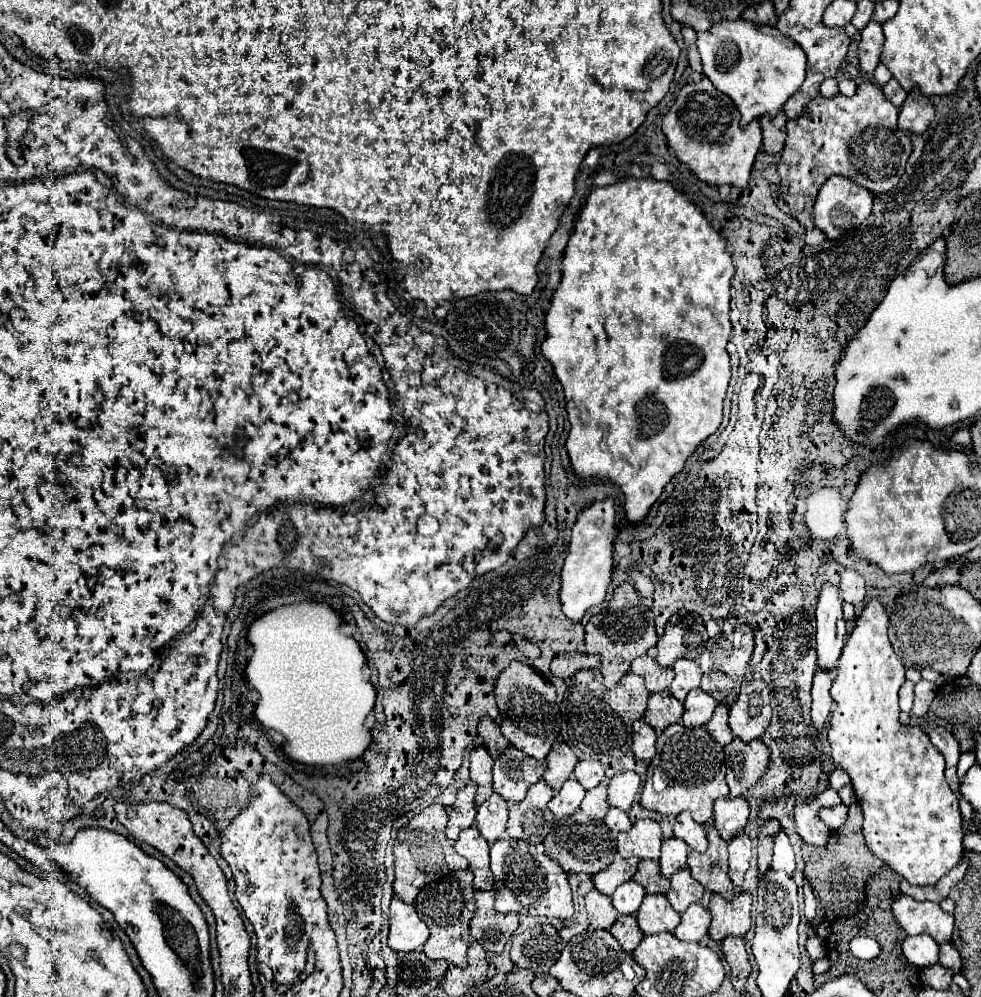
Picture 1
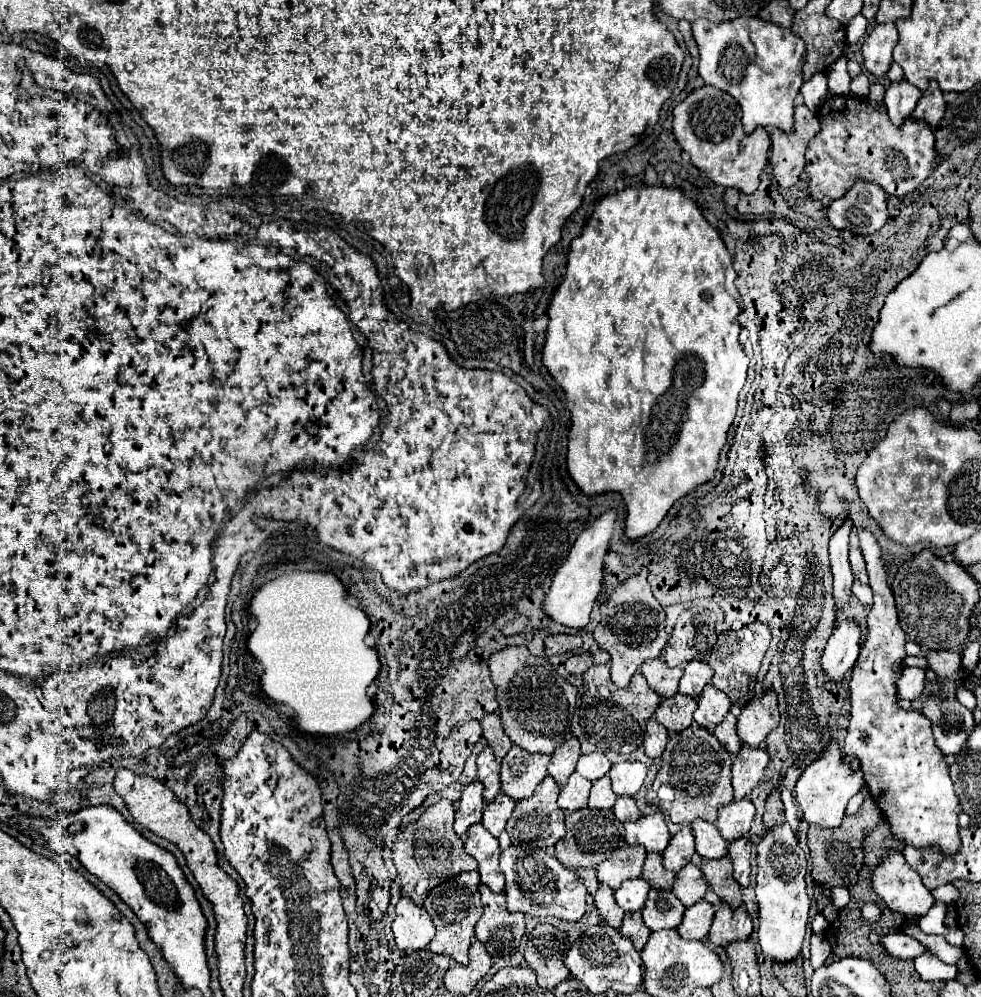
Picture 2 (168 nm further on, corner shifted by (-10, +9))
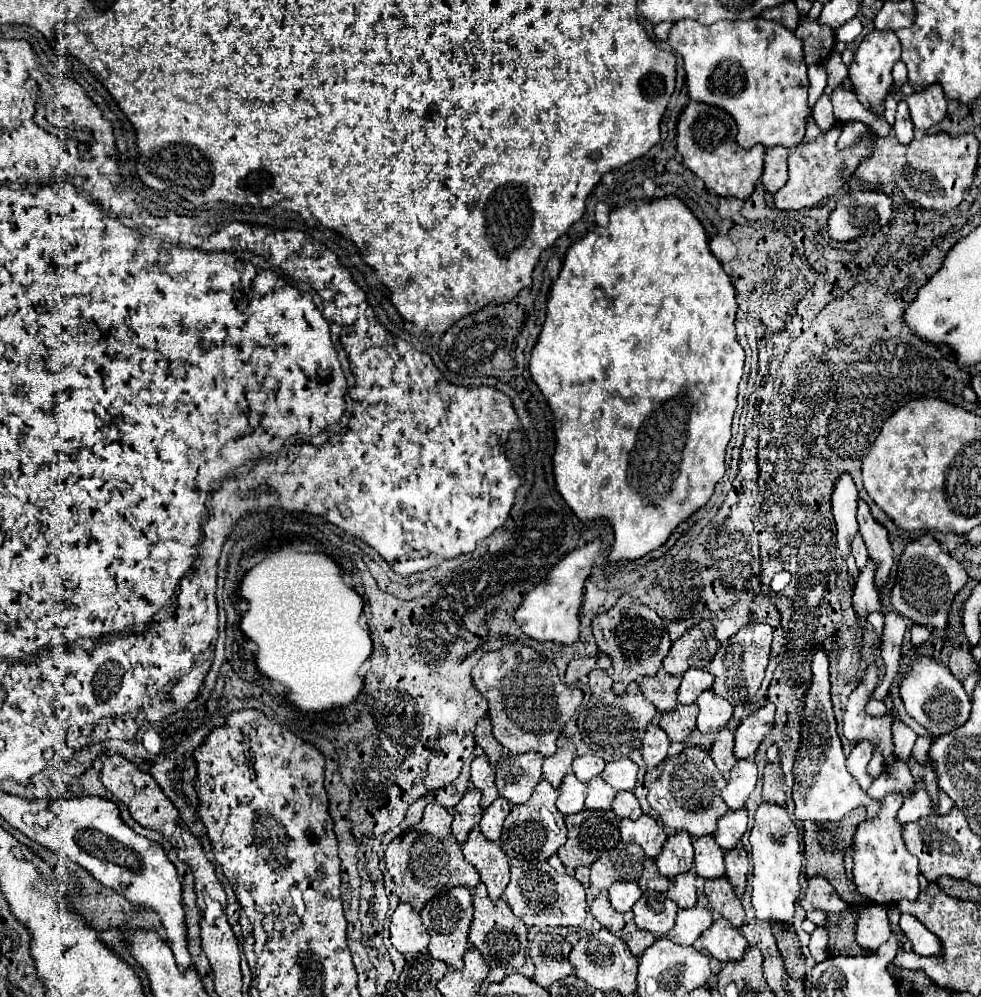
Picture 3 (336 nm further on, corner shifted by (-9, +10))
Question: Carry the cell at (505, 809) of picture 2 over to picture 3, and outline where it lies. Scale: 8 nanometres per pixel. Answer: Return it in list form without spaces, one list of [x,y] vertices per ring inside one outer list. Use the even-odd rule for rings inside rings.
[[[498,797],[484,813],[482,813],[482,821],[480,821],[480,831],[486,839],[490,841],[498,841],[500,839],[500,831],[502,831],[502,823],[510,813],[510,803],[502,797]]]

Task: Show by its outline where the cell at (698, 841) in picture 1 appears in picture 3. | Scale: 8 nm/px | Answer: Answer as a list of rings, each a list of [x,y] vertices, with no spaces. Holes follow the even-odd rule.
[[[714,837],[694,839],[694,873],[702,879],[716,879],[724,875],[724,851]]]

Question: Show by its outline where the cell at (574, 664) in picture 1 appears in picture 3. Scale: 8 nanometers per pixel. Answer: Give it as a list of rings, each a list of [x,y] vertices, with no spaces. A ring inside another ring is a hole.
[[[580,659],[580,661],[574,661],[568,665],[568,671],[566,671],[566,679],[568,683],[576,683],[580,677],[588,675],[592,669],[596,669],[596,663],[592,663],[594,659]]]

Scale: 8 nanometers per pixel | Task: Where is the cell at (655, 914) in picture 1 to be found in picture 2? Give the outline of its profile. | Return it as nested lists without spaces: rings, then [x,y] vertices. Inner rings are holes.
[[[653,888],[643,908],[643,922],[647,924],[649,930],[677,928],[683,920],[683,912],[685,912],[685,906],[671,890]]]

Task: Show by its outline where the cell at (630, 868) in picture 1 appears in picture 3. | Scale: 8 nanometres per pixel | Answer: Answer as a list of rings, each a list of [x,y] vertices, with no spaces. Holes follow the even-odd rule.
[[[616,845],[602,853],[590,867],[590,883],[598,889],[608,889],[616,881],[638,881],[642,873],[644,853],[640,845]]]

